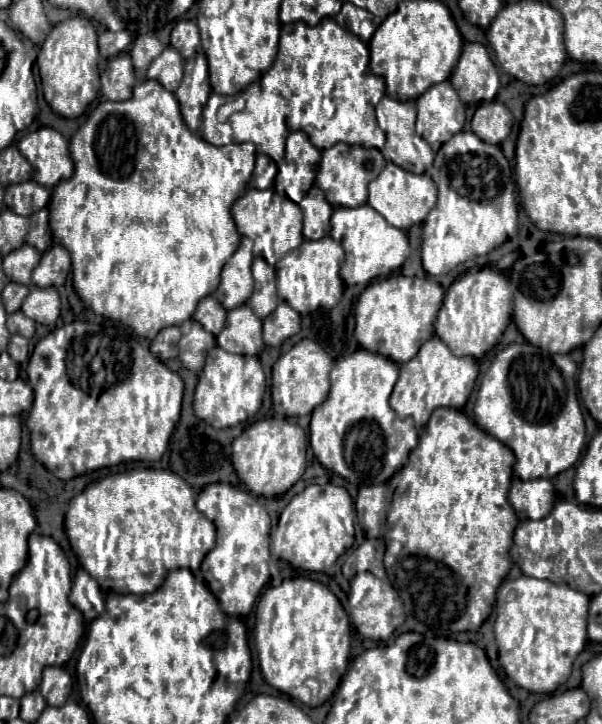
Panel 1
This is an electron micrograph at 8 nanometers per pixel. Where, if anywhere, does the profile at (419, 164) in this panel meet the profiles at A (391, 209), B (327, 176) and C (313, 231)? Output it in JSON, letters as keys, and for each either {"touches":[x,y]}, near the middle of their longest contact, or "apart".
{"A":{"touches":[405,168]},"B":{"touches":[383,155]},"C":"apart"}

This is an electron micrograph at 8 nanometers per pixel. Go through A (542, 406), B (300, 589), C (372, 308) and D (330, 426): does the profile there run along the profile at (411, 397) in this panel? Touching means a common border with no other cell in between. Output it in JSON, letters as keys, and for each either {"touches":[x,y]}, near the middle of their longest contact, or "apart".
{"A":{"touches":[477,382]},"B":"apart","C":{"touches":[417,350]},"D":{"touches":[396,412]}}

